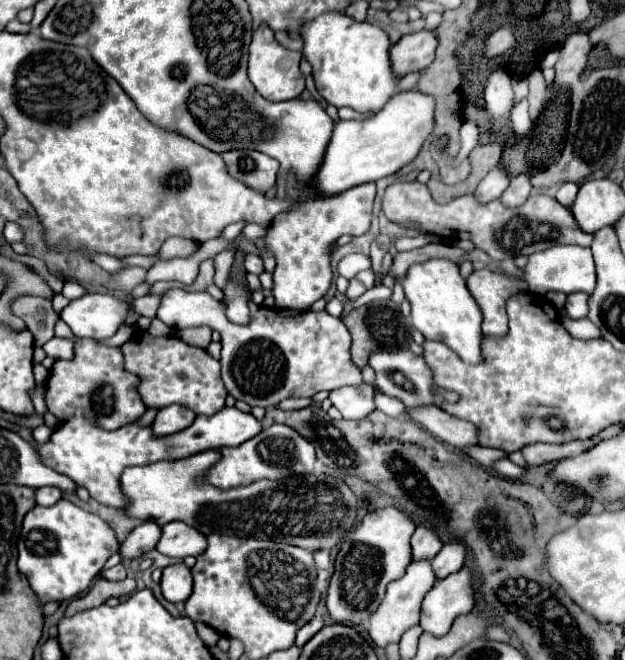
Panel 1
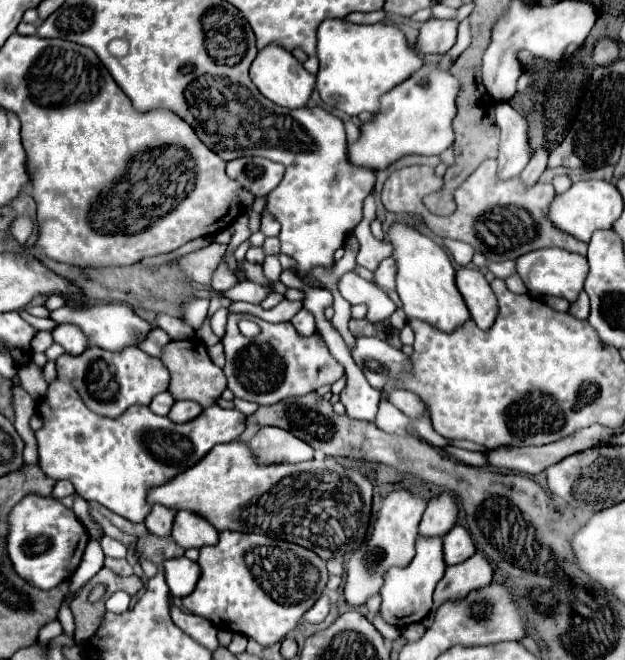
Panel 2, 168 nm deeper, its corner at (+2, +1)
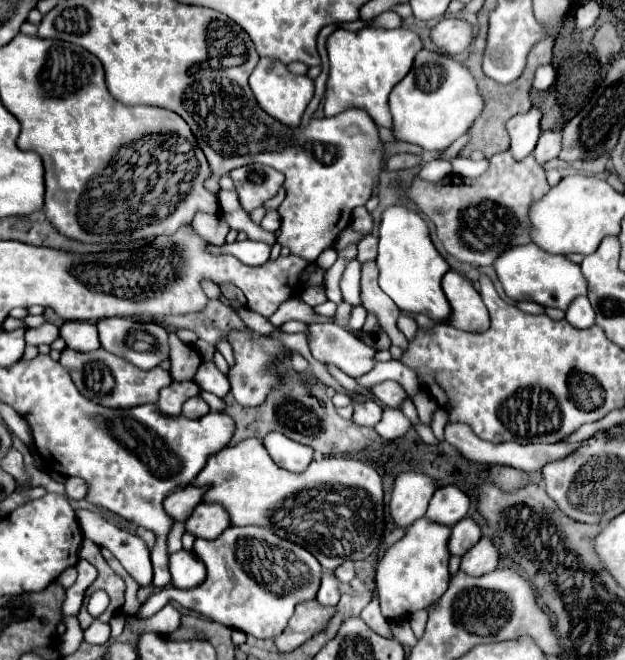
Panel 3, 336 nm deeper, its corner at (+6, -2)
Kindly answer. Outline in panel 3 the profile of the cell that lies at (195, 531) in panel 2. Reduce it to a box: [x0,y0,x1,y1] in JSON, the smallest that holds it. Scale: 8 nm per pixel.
[184,503,228,539]

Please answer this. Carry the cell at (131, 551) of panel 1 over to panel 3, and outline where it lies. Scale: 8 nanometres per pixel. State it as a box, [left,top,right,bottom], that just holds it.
[164,485,204,521]

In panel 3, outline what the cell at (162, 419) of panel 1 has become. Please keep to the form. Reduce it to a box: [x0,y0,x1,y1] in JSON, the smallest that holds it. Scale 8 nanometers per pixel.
[182,397,208,419]

